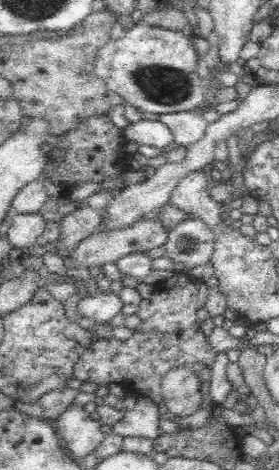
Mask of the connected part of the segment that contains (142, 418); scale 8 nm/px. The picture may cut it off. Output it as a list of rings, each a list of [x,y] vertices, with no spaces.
[[[137,396],[134,409],[126,412],[116,425],[111,426],[111,433],[154,441],[163,433],[158,422],[160,417],[157,405],[150,398]]]

